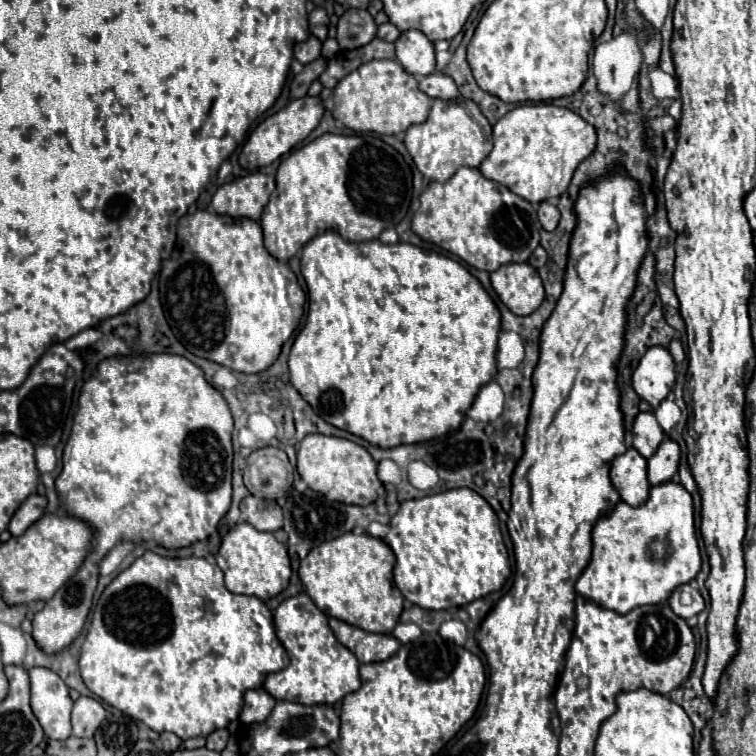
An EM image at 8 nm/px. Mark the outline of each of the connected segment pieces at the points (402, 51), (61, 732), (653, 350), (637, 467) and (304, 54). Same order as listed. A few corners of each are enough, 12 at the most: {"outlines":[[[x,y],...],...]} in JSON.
{"outlines":[[[416,31],[396,39],[396,59],[412,75],[436,69],[432,41]],[[30,669],[32,711],[50,739],[72,733],[68,685]],[[650,347],[632,373],[634,391],[658,407],[676,371],[668,347]],[[628,449],[612,461],[610,479],[622,501],[640,507],[650,483],[646,459]],[[310,35],[294,47],[300,63],[320,57],[322,41]]]}

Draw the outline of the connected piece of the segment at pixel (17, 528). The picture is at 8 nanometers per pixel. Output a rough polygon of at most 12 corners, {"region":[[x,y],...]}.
{"region":[[30,495],[14,513],[8,531],[22,535],[38,521],[46,497]]}

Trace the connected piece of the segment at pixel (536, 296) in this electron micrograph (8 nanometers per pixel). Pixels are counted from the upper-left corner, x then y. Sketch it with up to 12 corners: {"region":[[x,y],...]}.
{"region":[[508,263],[490,273],[502,303],[530,315],[544,287],[530,263]]}

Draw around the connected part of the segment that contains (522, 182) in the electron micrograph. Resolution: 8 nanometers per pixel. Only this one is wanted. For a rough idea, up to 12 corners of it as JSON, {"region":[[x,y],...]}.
{"region":[[550,103],[494,125],[484,177],[540,203],[566,191],[594,127]]}

